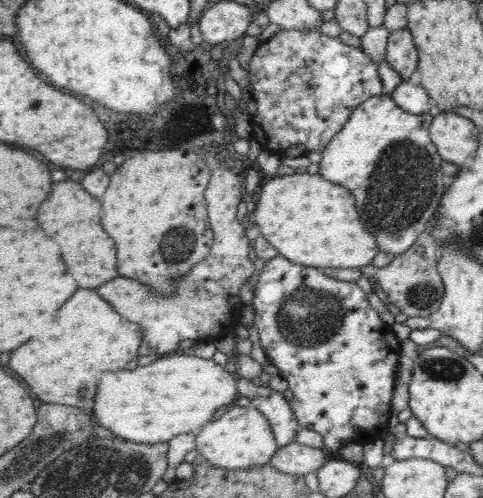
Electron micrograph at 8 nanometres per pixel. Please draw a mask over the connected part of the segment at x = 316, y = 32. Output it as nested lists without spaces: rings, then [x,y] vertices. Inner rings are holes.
[[[318,28],[309,30],[284,30],[260,43],[250,61],[249,79],[256,102],[256,114],[252,118],[252,138],[262,150],[283,155],[290,146],[302,144],[307,152],[322,152],[328,141],[349,122],[352,111],[367,98],[380,96],[383,84],[378,74],[377,58],[368,55],[363,48],[348,46],[337,37],[330,37]]]

